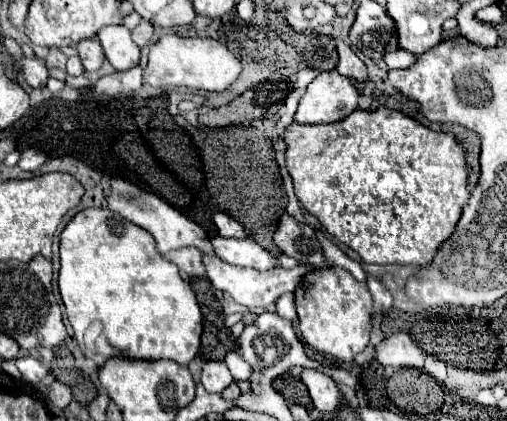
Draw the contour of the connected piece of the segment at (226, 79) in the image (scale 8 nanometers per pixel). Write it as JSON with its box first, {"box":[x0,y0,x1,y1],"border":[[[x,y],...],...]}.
{"box":[144,35,242,91],"border":[[[162,35],[152,47],[148,65],[144,69],[144,81],[152,87],[186,87],[196,91],[224,91],[228,89],[242,71],[242,63],[228,51],[228,47],[210,37],[178,37]]]}

